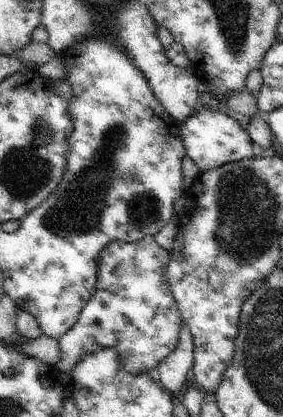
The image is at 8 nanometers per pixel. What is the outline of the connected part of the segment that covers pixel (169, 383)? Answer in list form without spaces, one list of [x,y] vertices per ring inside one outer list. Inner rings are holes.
[[[181,319],[179,345],[157,367],[156,382],[170,394],[179,392],[183,385],[187,386],[190,382],[190,374],[194,365],[194,341],[189,329],[191,327],[185,325],[185,321]]]

